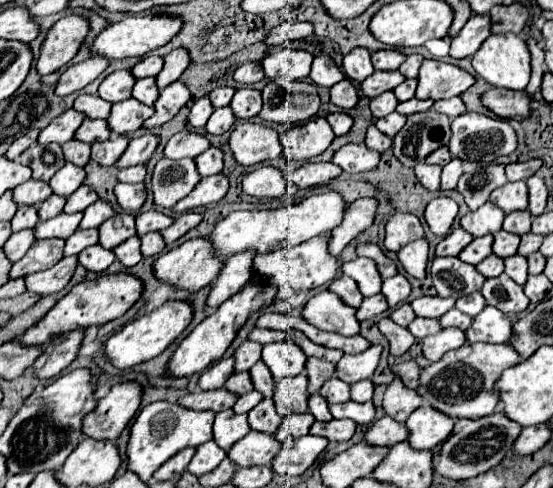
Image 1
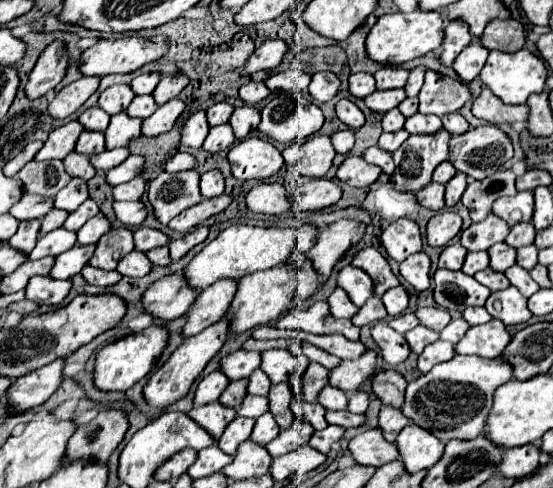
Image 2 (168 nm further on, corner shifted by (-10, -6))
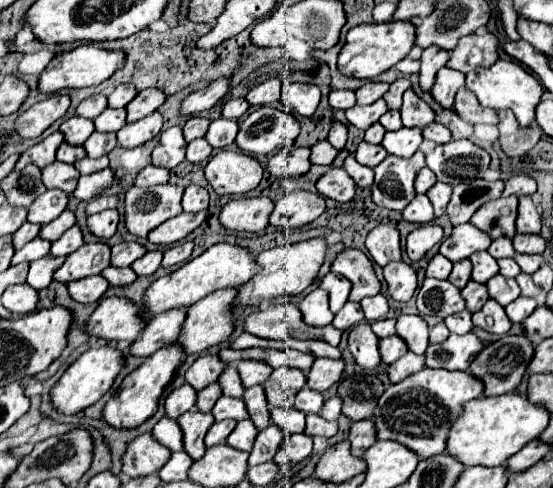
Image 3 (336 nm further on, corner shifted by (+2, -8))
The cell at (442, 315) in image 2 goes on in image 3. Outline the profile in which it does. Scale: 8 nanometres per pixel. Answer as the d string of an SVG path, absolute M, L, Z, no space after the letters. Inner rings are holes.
M400 315L396 323L396 333L406 339L410 351L426 353L428 347L428 323L420 315Z

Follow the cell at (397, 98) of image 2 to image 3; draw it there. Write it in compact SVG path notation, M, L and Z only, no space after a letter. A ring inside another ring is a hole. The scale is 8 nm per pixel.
M378 99L372 105L354 105L354 107L346 109L346 119L352 125L356 125L358 129L368 129L372 123L376 123L384 115L386 109L388 109L386 101Z

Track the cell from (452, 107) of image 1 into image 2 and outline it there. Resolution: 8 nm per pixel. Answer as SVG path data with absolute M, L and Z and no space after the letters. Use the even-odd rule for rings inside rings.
M450 113L448 117L442 117L442 123L450 135L460 135L460 133L468 131L468 127L470 127L468 121L460 113Z

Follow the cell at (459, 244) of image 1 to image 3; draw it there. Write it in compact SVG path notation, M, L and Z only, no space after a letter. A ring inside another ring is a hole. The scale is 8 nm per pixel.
M436 253L426 269L426 277L436 277L436 279L448 279L452 271L452 263L448 263L448 259L442 253Z

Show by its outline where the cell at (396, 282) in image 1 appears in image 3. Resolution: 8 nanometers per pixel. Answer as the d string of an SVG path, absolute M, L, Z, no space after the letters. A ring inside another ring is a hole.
M378 293L378 295L374 295L374 297L362 299L360 305L362 305L362 309L364 309L366 321L370 321L370 323L374 323L374 321L378 321L378 319L384 319L386 313L388 313L388 299L386 299L382 293Z

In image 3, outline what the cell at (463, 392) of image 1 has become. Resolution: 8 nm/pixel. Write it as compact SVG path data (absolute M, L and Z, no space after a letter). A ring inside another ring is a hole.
M424 367L416 375L390 385L378 399L378 407L374 411L376 435L378 439L404 443L408 449L416 451L420 459L440 455L446 451L450 427L460 417L462 405L480 395L484 395L484 381L476 379L472 373Z

